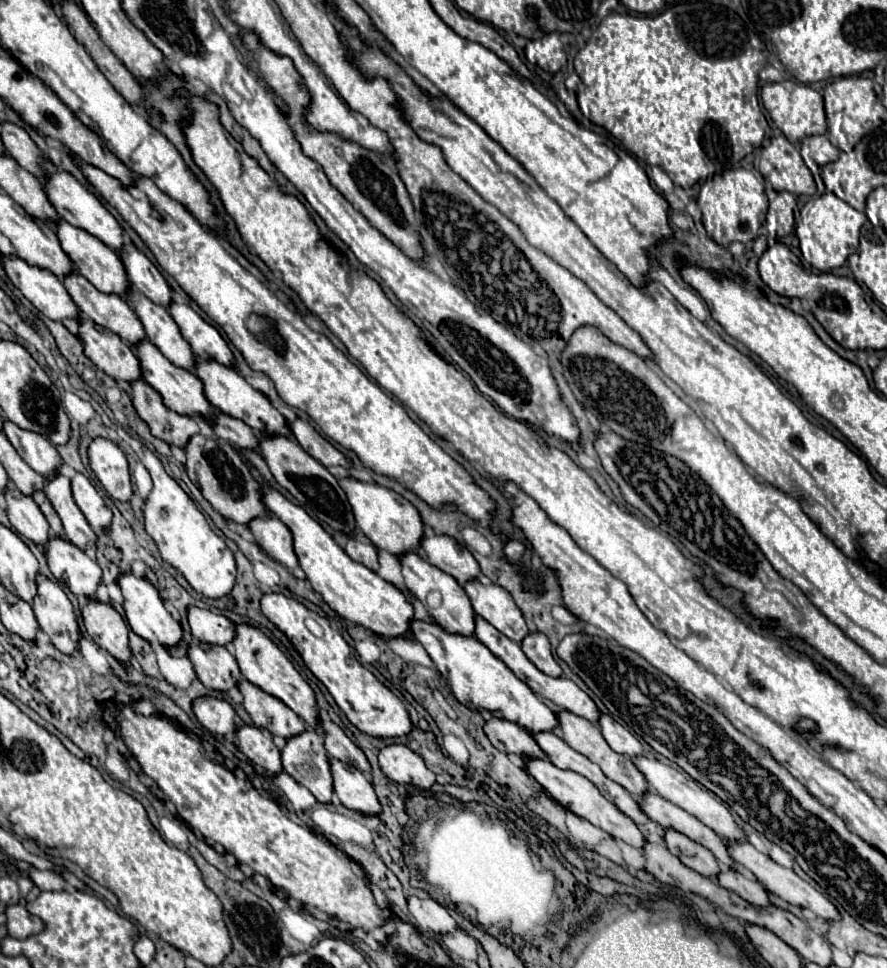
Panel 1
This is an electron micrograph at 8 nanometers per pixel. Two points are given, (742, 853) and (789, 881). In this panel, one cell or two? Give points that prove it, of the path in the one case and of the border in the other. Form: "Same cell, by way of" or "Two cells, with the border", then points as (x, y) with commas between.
Same cell, by way of (765, 872)

